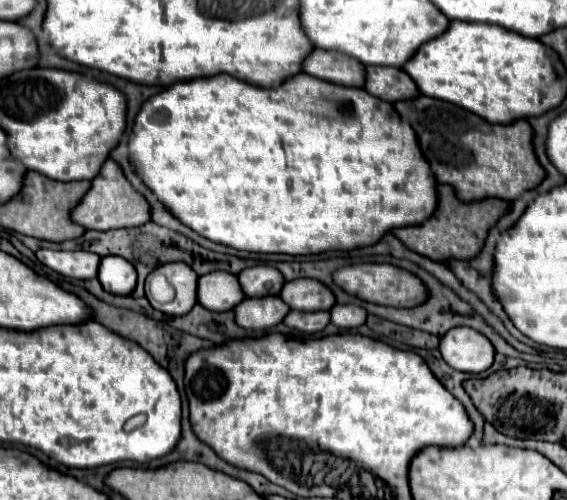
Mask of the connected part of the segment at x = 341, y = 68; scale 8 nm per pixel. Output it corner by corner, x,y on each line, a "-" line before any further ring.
312,49
308,57
302,61
302,71
336,85
346,87
364,85
364,65
338,51

